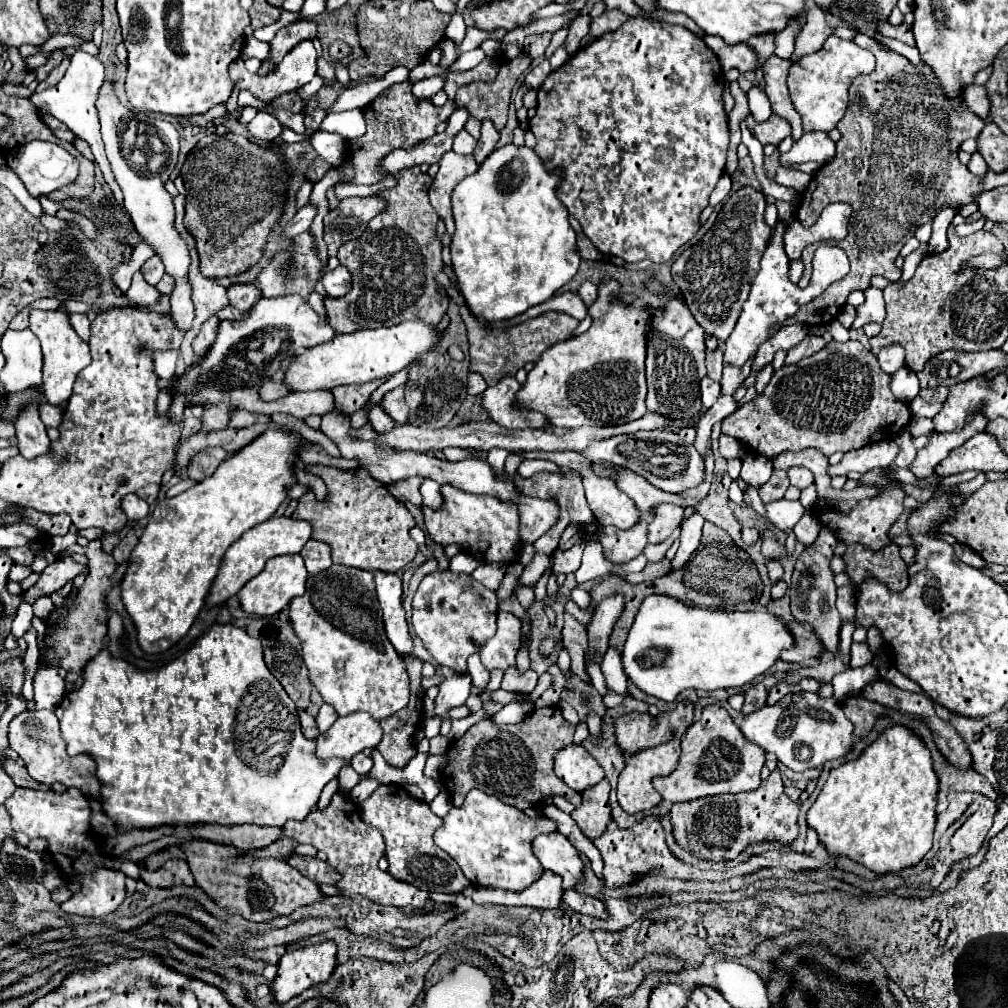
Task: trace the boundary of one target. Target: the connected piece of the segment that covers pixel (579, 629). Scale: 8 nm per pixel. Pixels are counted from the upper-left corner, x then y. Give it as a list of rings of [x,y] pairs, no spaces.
[[[564,612],[564,628],[562,628],[562,636],[564,636],[564,646],[572,658],[572,672],[579,676],[582,681],[592,685],[589,676],[584,670],[584,662],[586,662],[586,642],[588,638],[584,638],[586,634],[586,626],[582,626],[574,616],[570,616],[568,612]]]

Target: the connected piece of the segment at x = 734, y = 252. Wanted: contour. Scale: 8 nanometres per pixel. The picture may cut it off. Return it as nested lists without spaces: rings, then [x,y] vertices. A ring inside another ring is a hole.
[[[740,188],[722,204],[710,232],[706,232],[698,244],[686,248],[672,264],[672,278],[692,316],[718,340],[726,340],[734,330],[742,304],[750,294],[752,278],[760,270],[760,258],[772,234],[772,228],[766,226],[762,218],[764,208],[766,202],[762,192],[754,188]]]

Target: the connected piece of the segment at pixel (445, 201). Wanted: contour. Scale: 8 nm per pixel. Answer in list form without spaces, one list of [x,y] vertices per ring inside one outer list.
[[[450,150],[450,154],[446,154],[440,160],[440,170],[436,174],[436,178],[430,184],[428,196],[430,196],[430,204],[432,208],[438,212],[438,216],[444,220],[448,234],[454,234],[454,220],[452,220],[452,204],[450,204],[450,196],[452,190],[456,188],[456,184],[474,174],[478,168],[478,164],[474,162],[472,156],[462,156]]]

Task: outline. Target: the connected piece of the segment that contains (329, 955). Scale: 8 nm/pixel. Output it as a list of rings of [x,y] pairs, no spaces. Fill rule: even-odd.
[[[324,942],[302,950],[286,952],[278,962],[278,972],[272,982],[272,1000],[286,1004],[304,990],[324,984],[336,968],[336,944]]]

